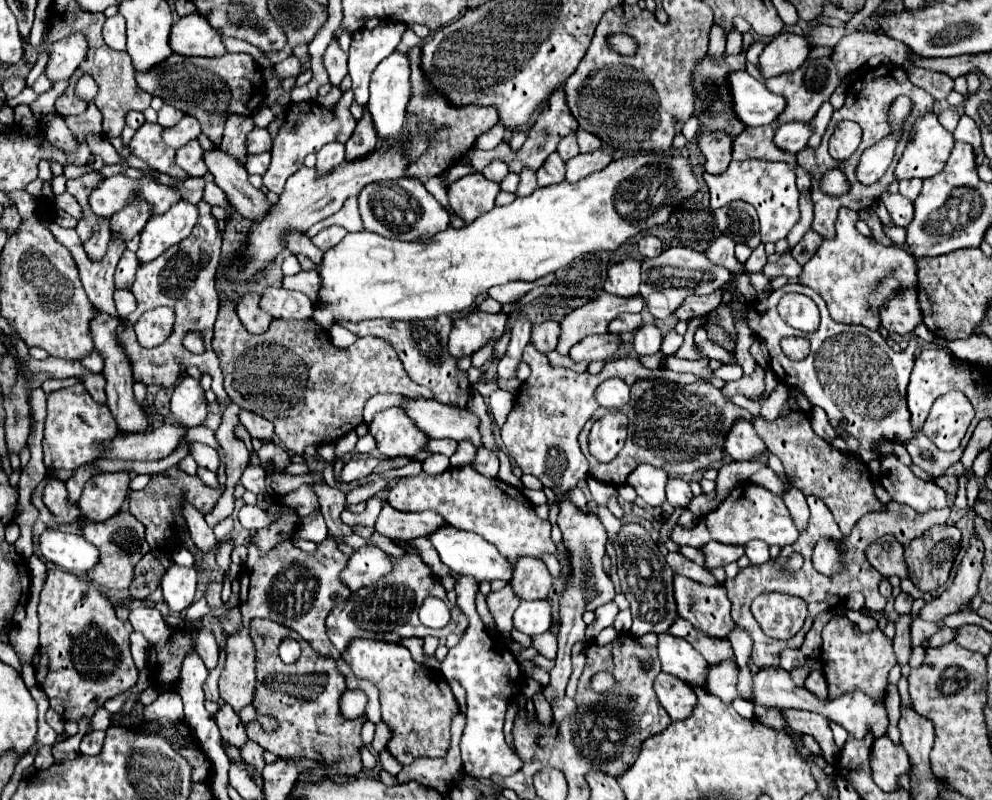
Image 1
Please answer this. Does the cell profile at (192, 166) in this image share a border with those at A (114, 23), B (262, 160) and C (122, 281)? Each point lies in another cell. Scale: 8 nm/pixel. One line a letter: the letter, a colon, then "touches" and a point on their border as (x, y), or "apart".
A: apart
B: apart
C: apart

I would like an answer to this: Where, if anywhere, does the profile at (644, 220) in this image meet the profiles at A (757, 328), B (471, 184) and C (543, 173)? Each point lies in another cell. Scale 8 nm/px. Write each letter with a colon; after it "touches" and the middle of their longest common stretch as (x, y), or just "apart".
A: apart
B: touches (480, 215)
C: touches (552, 184)

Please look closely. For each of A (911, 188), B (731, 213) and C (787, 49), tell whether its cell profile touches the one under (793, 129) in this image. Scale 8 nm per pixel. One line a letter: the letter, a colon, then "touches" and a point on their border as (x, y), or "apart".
A: apart
B: apart
C: apart

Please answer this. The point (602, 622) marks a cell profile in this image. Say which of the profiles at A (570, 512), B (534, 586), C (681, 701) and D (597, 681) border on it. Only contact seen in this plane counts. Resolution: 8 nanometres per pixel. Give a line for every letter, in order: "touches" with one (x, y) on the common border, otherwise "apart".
A: touches (602, 604)
B: apart
C: apart
D: apart

